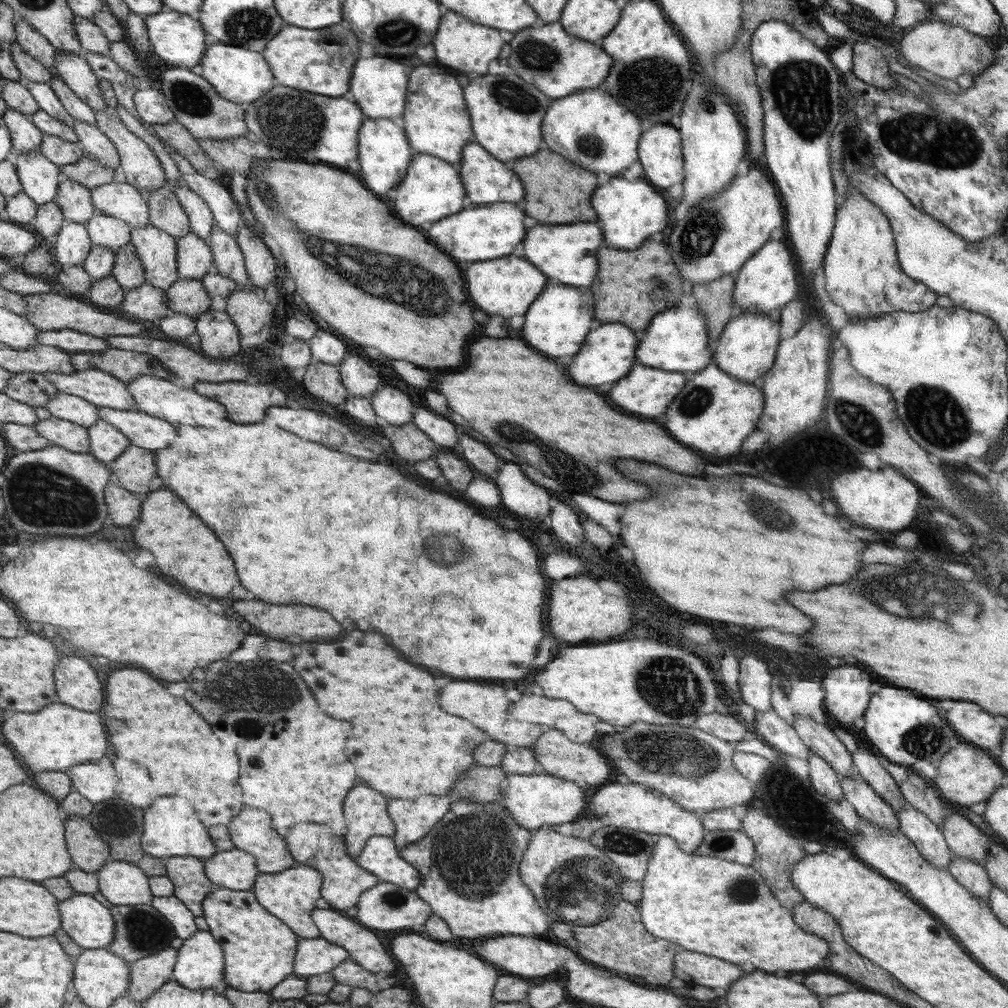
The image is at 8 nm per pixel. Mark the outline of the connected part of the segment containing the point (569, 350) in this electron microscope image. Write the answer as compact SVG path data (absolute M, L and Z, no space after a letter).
M550 281L545 286L544 293L529 306L528 312L523 316L522 338L526 338L526 342L530 342L534 350L550 358L574 356L585 344L592 318L594 318L592 316L594 299L588 292L590 291L582 292L578 286Z

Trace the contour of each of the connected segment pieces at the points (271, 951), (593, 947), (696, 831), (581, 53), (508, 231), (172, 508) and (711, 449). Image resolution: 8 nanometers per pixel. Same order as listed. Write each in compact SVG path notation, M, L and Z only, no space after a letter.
M214 888L204 900L208 930L225 953L225 981L228 988L242 992L268 993L293 974L300 937L282 919L270 914L252 890Z
M621 900L605 921L594 926L575 925L573 935L578 944L576 950L592 966L602 966L620 976L638 976L648 984L664 986L674 978L674 961L680 946L656 938L645 929L641 921L640 907L636 903Z
M616 780L592 788L586 815L595 817L604 826L641 831L650 835L666 835L690 854L704 841L707 833L699 814L686 810L657 790L634 783L624 785Z
M560 20L520 30L514 33L509 45L512 48L509 66L524 82L536 86L548 98L564 98L584 88L598 88L613 68L613 58L602 47L570 36Z
M498 203L496 205L480 205L468 210L462 210L450 218L442 218L442 222L436 222L430 226L426 234L430 234L432 242L438 242L438 246L450 254L458 262L477 263L480 261L493 261L494 258L510 256L519 252L516 248L522 238L526 238L526 226L524 226L524 212L514 203Z
M162 487L145 494L141 512L140 524L134 526L132 538L140 548L152 552L160 574L170 576L188 590L214 598L228 596L230 590L240 582L224 544L208 526L204 526L204 522L198 520L190 508L186 508L186 504L174 492Z
M716 363L693 372L692 378L675 400L670 410L666 410L664 414L664 426L666 430L670 430L670 436L678 438L678 442L690 446L692 450L716 458L738 452L744 438L756 430L765 408L762 389L726 374Z

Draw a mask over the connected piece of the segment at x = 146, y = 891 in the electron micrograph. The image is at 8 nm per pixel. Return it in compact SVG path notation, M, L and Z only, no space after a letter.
M109 859L95 875L98 891L113 905L143 905L153 900L149 875L134 863Z

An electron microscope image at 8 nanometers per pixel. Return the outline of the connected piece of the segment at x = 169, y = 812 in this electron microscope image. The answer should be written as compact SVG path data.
M156 798L144 812L145 828L141 833L141 847L146 854L154 858L196 857L205 860L218 852L213 839L209 837L208 828L198 819L198 812L187 798Z

